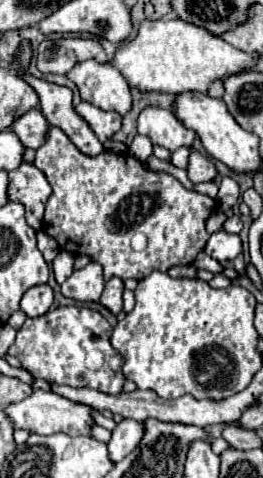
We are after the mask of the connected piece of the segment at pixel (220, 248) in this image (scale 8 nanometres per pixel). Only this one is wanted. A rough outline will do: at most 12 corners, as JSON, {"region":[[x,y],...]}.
{"region":[[214,232],[204,252],[230,262],[242,252],[238,234]]}

